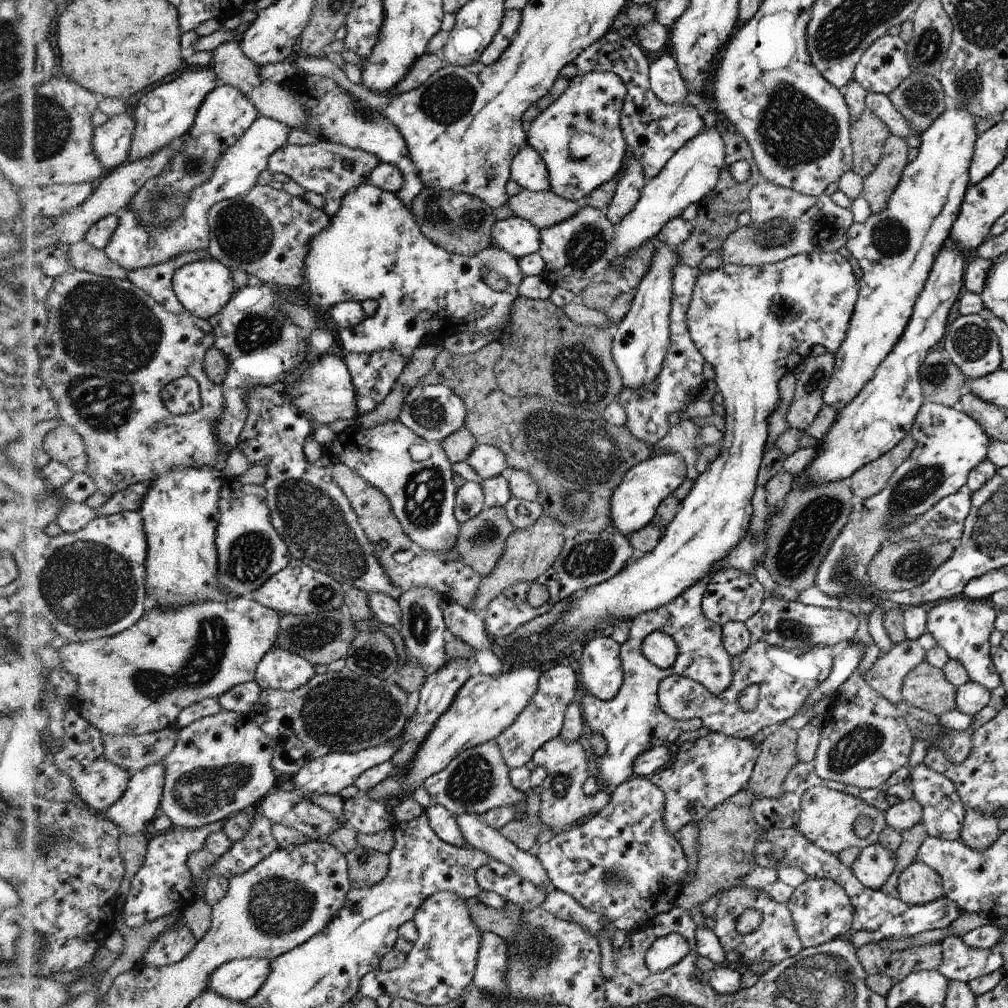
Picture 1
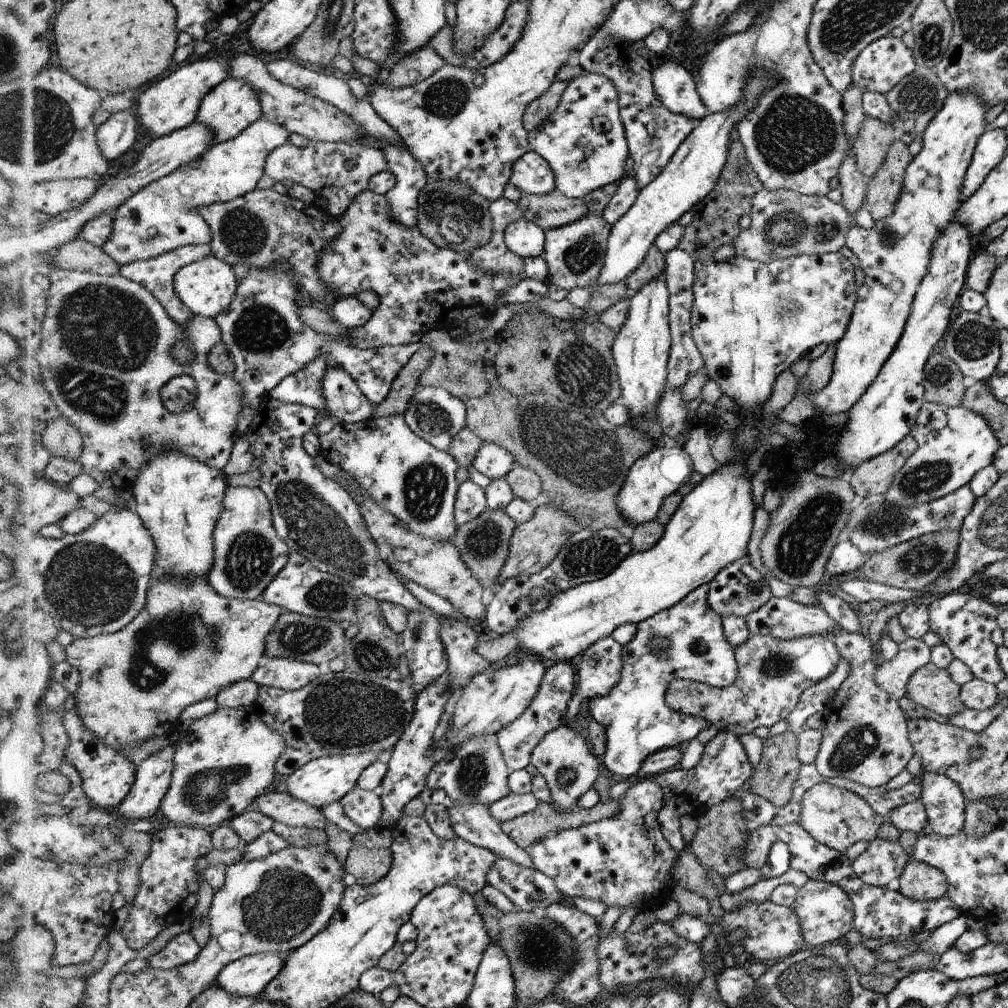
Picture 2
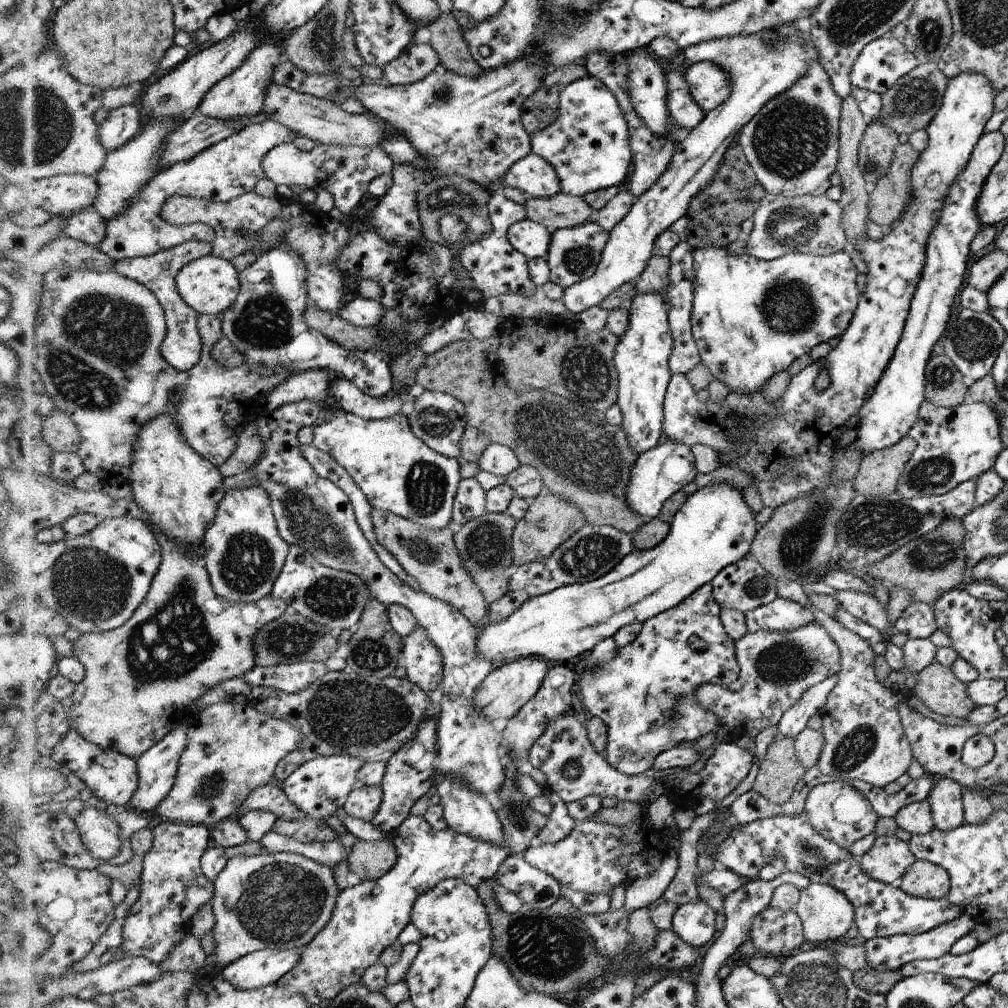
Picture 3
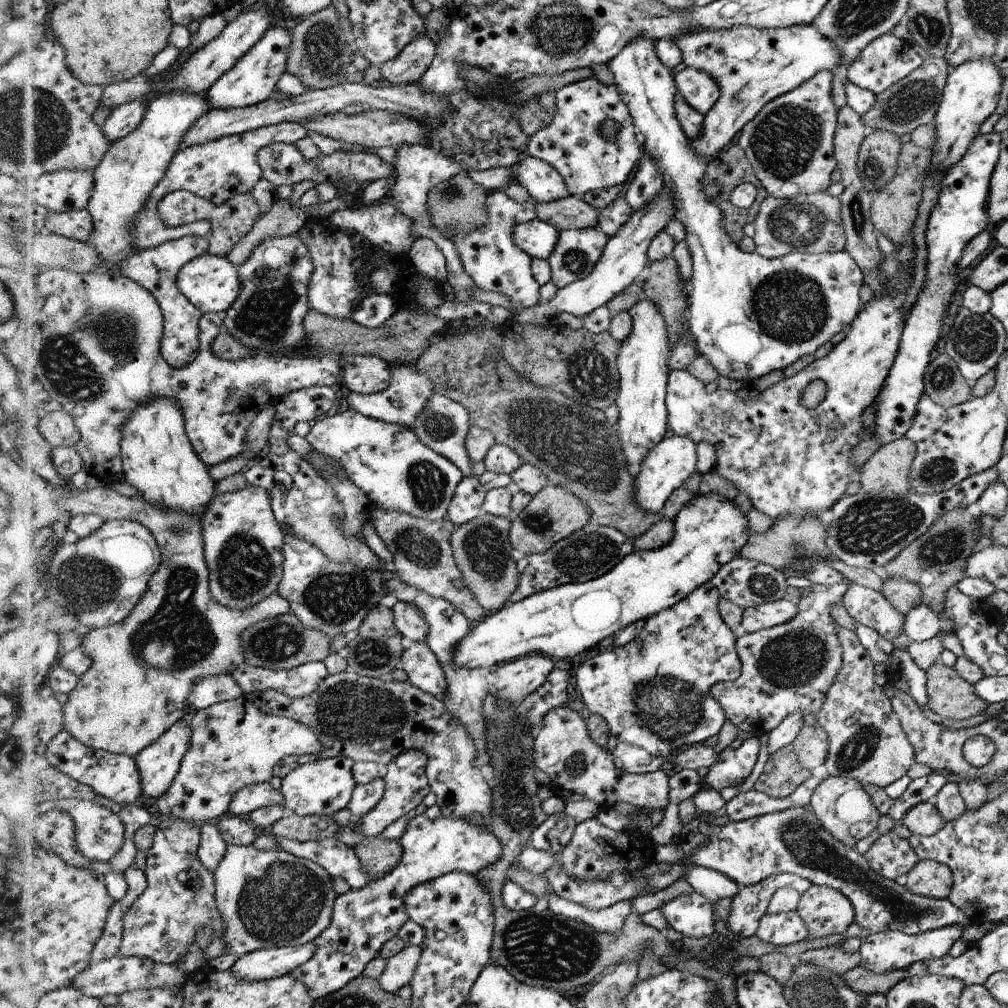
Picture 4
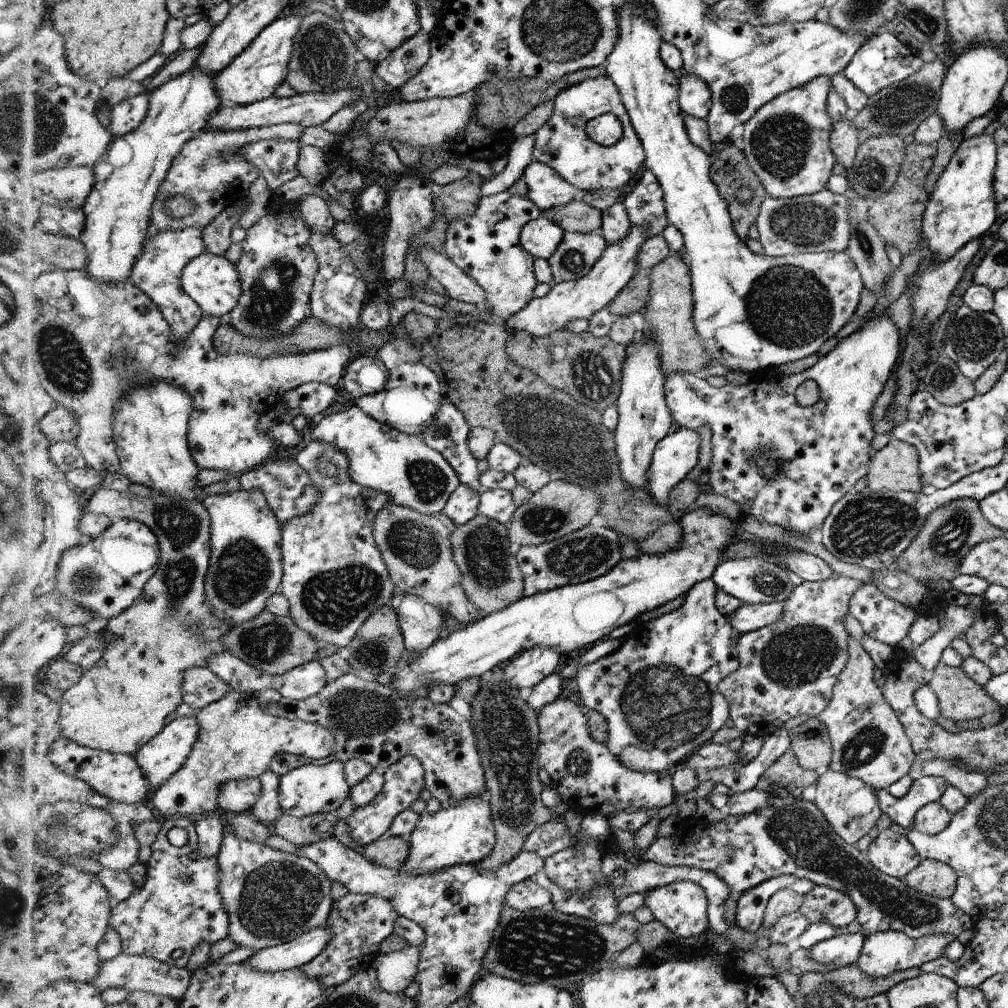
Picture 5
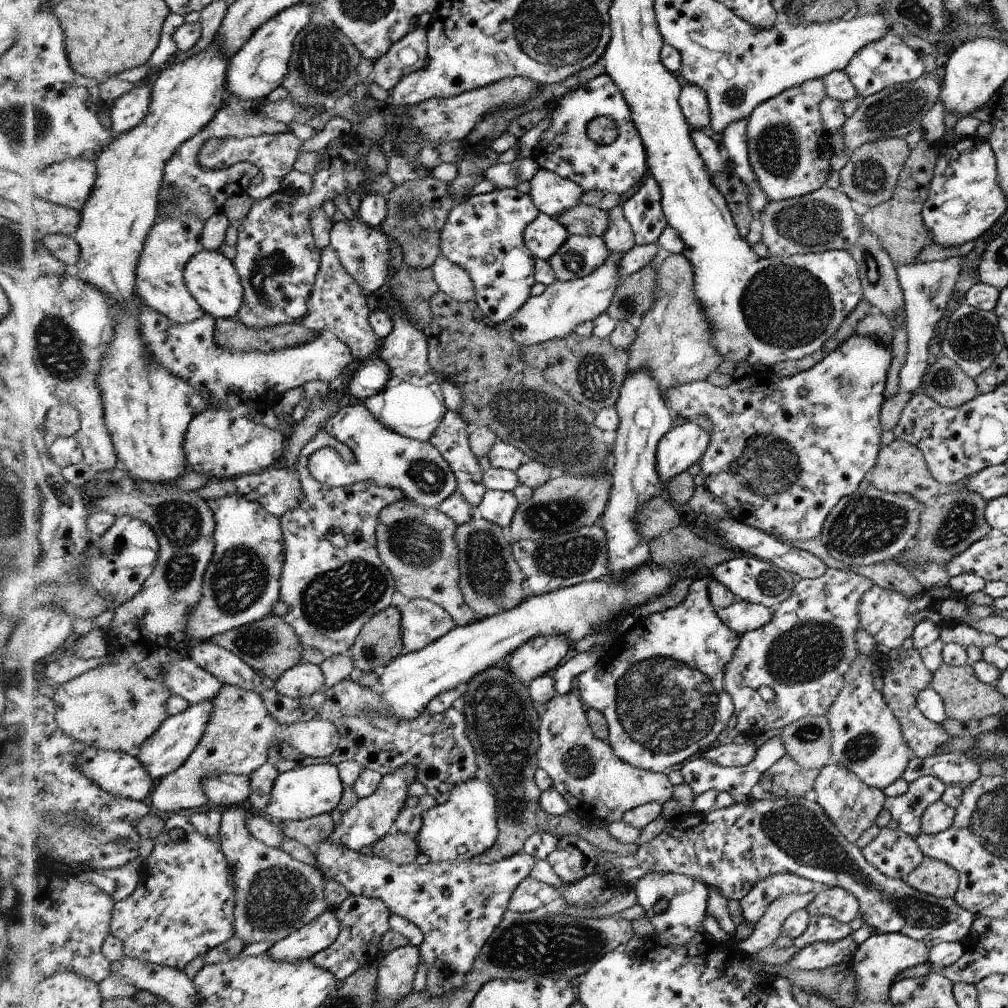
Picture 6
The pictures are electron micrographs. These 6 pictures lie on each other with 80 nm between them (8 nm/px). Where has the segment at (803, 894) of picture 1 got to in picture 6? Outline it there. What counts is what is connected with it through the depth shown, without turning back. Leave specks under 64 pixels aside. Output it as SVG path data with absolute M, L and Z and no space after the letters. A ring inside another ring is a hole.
M823 887L805 909L810 917L826 915L838 922L849 923L859 915L859 902L843 888Z

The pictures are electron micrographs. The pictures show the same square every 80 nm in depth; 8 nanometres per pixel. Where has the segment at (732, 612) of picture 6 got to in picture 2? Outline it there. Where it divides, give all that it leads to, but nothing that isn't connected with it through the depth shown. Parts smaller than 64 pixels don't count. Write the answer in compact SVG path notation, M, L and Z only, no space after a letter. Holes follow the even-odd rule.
M770 597L766 604L763 604L756 612L751 612L746 618L748 630L752 635L766 635L776 639L785 640L797 639L800 637L811 637L820 635L826 637L830 632L843 630L835 621L827 609L818 605L805 605L788 597Z

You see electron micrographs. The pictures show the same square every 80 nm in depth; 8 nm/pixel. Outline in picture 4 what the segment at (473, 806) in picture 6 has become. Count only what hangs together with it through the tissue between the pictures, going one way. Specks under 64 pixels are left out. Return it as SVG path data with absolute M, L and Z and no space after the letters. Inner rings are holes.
M412 814L412 817L408 819L407 829L404 830L404 834L400 836L398 842L403 848L403 856L395 870L390 871L387 875L377 877L361 889L350 889L338 896L333 902L331 924L318 938L313 940L316 948L312 958L295 968L294 971L289 972L291 977L300 981L310 990L314 1000L319 1001L326 995L338 992L351 980L362 975L372 962L380 961L380 950L382 950L384 943L394 938L410 918L407 915L406 900L415 887L452 871L468 873L477 877L480 871L483 871L487 866L496 864L503 858L503 845L495 833L479 825L474 825L471 821L466 821L464 817L440 816L432 821L425 814Z

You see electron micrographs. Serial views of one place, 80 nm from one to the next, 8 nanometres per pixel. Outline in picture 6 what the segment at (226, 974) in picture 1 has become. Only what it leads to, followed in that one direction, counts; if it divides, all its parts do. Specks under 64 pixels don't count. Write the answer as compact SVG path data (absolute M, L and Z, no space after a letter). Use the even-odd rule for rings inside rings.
M328 909L304 928L293 932L287 939L275 942L266 951L277 963L293 963L311 959L327 949L339 938L338 914Z

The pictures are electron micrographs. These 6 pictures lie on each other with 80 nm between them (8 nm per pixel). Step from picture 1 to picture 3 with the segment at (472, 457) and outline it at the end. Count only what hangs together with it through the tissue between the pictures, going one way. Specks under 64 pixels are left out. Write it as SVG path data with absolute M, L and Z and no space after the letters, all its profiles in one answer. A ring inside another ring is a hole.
M490 443L478 459L480 471L486 471L499 477L506 477L519 466L518 454L506 445Z

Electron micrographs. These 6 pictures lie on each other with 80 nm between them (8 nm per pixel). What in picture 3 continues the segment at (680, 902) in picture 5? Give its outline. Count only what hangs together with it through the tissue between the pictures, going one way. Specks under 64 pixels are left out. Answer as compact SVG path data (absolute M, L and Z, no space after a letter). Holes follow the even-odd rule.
M704 900L679 905L672 918L672 930L684 942L699 947L714 938L716 913Z

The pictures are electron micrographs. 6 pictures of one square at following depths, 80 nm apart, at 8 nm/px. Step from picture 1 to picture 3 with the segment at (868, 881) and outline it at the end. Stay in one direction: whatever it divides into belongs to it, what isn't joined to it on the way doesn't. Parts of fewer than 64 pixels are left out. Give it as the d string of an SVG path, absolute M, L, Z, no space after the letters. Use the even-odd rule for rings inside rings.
M896 835L876 836L873 848L859 860L860 866L875 881L890 885L904 876L908 867L916 862L910 844Z

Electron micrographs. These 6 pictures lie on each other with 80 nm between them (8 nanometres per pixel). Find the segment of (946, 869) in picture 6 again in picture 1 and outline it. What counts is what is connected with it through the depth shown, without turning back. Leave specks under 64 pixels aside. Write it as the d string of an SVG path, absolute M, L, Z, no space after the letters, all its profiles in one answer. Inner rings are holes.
M924 861L909 864L897 880L898 897L907 905L923 905L944 896L943 877Z

